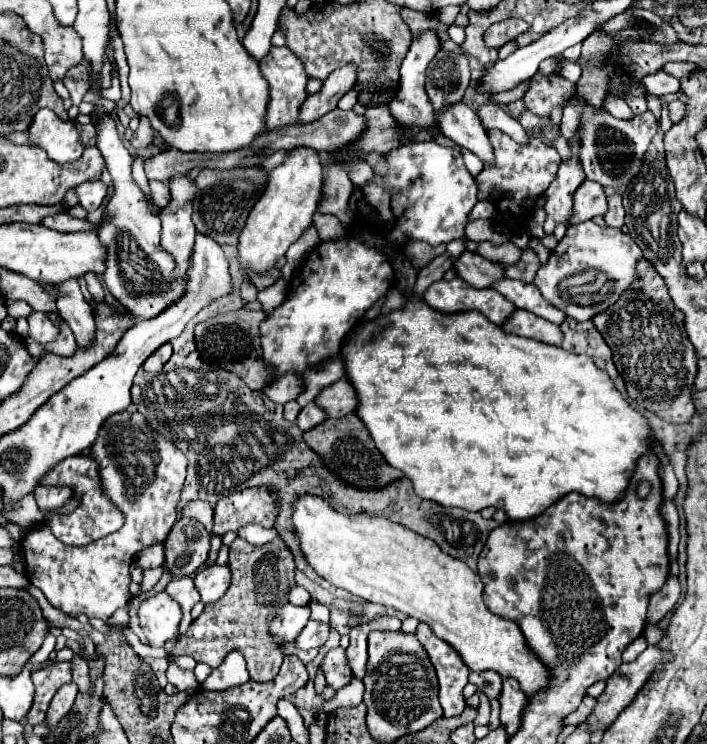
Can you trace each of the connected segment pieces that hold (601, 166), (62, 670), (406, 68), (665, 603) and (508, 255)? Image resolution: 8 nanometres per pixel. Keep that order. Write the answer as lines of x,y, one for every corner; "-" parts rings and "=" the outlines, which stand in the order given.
585,104
579,118
579,138
581,152
579,158
583,162
585,176
589,180
599,182
603,188
619,190
627,186
633,176
643,166
643,154
657,132
657,120
651,112
637,116
635,120
617,120
607,110
595,108
593,104
=
59,662
59,664
53,664
49,668
43,668
43,670
37,670
31,674
31,680
35,684
35,700
33,700
33,708
27,716
27,722
31,726
43,722
53,694
63,684
71,682
71,670
73,670
71,662
=
425,30
425,32
413,36
409,52
401,64
401,84
399,84
395,98
389,102
389,108
391,108
391,114
397,118
397,122
409,130
419,130
423,126
435,124
435,110
425,92
425,70
439,50
441,50
441,40
439,40
437,32
=
669,576
667,582
663,584
663,588
651,596
649,602
649,612
647,612
647,624
657,624
679,600
679,580
675,576
=
481,242
479,244
479,254
483,254
487,260
497,262
497,264
515,264
521,258
521,250
513,242
505,242
501,246

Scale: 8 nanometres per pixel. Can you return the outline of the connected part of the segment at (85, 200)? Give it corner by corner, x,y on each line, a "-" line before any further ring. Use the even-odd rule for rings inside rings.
83,182
75,188
75,192
79,194
79,204
87,210
87,212
93,212
97,210
103,200
107,198
109,190
107,190
107,184
103,182

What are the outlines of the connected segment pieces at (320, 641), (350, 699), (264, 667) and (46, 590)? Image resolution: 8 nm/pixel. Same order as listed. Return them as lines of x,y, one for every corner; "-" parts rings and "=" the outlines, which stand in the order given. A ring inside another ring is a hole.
309,620
307,626
303,628
301,636
297,636
293,646
299,650
311,650
311,648
321,648
325,644
325,640
327,640
327,624
=
353,678
351,684
339,688
331,700
323,702
323,714
335,712
335,708
353,708
363,702
363,682
359,678
=
237,538
229,550
229,568
233,572
229,590
219,602
205,604
203,614
193,620
189,630
177,640
171,656
193,656
197,662
217,668
229,652
239,650
247,660
251,678
255,682
269,682
281,668
283,646
273,644
267,624
277,610
287,604
287,594
295,586
293,554
281,538
265,546
255,546
=
129,412
109,416
99,428
99,436
91,446
91,458
99,464
107,498
123,512
125,524
119,532
91,544
91,548
73,548
57,540
47,528
47,518
21,540
25,574
39,588
51,606
65,614
85,614
87,618
109,620
117,608
131,598
129,566
137,552
151,544
161,544
175,524
177,504
181,498
187,458
171,440
155,432
145,414
137,412
137,422
129,422

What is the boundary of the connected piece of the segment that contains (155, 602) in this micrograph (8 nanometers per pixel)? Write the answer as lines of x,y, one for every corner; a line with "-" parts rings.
161,592
143,600
139,608
139,620
149,646
159,648
165,646
167,640
179,636
181,608
167,592

